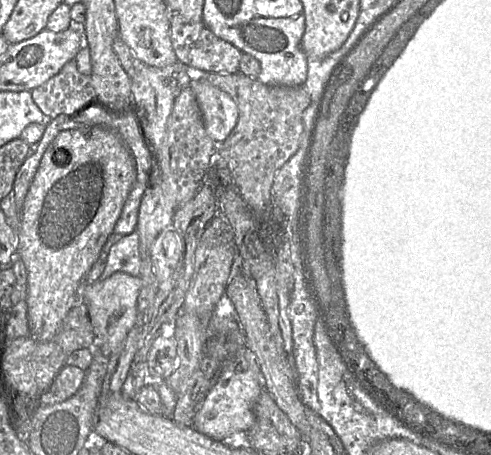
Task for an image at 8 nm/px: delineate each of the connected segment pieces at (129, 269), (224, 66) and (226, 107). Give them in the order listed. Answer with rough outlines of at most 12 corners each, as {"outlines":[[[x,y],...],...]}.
{"outlines":[[[124,235],[111,247],[103,281],[115,272],[139,275],[139,235]],[[203,21],[171,26],[179,62],[239,73],[242,52]],[[206,79],[189,84],[208,136],[221,144],[237,124],[235,102]]]}

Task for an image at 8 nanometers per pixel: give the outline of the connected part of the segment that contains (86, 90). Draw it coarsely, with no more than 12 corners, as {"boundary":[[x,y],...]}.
{"boundary":[[76,59],[31,91],[47,116],[73,115],[96,99]]}

